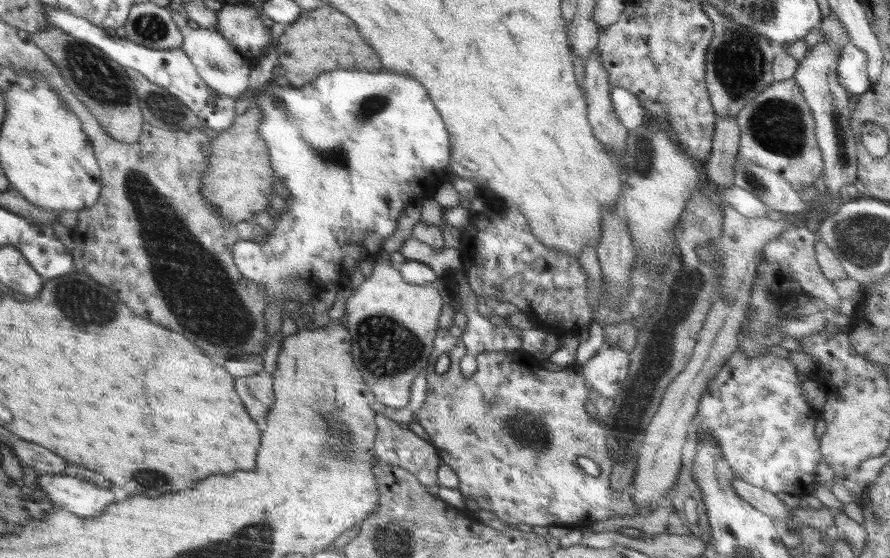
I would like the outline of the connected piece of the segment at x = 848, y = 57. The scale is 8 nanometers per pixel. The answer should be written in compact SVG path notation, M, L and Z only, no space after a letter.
M851 43L844 45L842 56L840 56L838 66L836 66L836 72L838 73L838 83L853 98L868 92L872 88L867 69L868 57L866 57L866 53Z

